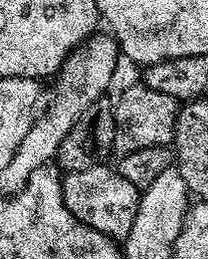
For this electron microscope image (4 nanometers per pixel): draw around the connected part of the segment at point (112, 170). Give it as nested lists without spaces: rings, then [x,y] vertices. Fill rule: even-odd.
[[[110,163],[89,166],[89,170],[68,172],[62,177],[63,204],[85,226],[97,230],[121,242],[129,234],[133,226],[133,218],[137,218],[137,206],[141,189],[133,186],[129,178],[125,178],[118,167]]]

